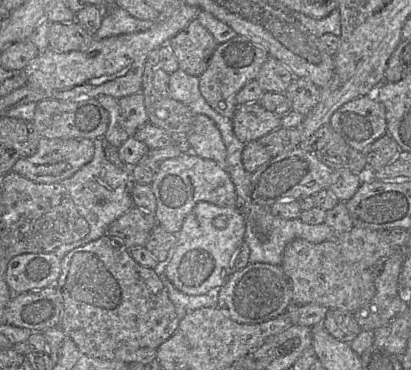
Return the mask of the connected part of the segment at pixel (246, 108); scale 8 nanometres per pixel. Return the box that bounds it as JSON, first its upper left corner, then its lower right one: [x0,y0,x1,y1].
[231,101,281,144]

